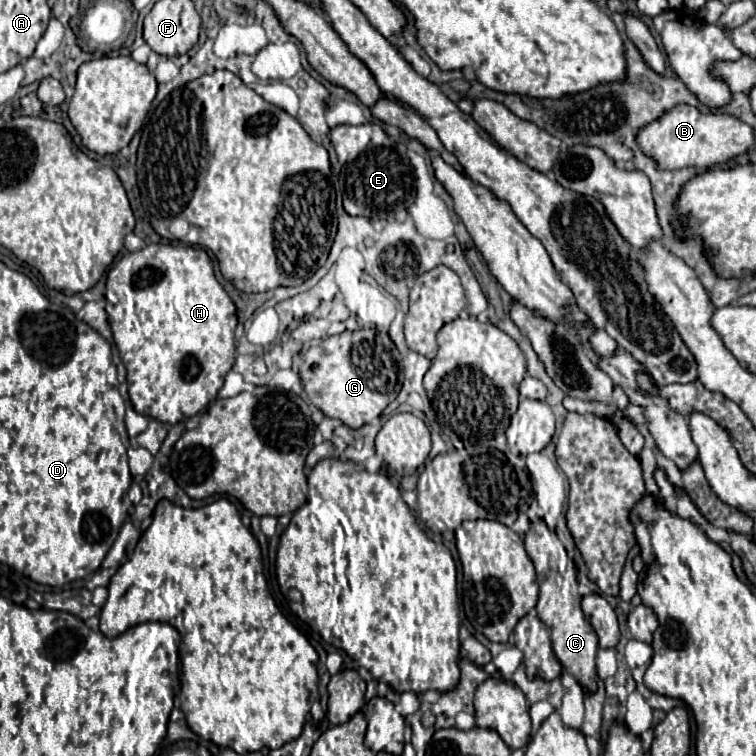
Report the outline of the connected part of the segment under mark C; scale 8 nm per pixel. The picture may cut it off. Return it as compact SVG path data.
M544 520L532 522L530 530L524 536L524 544L526 544L528 556L532 558L532 562L536 566L536 574L540 578L540 596L538 596L536 612L538 612L538 618L542 622L546 622L552 630L550 638L552 638L554 654L560 660L560 664L564 666L564 670L570 672L572 676L576 676L584 688L596 690L598 676L596 676L594 658L598 652L598 638L580 608L582 596L576 590L574 562L566 554L566 548L556 538L556 534L544 524Z

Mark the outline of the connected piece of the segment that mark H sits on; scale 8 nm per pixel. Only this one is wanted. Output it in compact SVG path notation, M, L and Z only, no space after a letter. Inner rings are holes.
M148 244L142 250L126 252L108 272L104 300L113 342L128 372L130 402L138 414L146 414L164 424L176 424L196 416L216 398L224 376L234 364L234 330L238 318L234 302L218 284L212 262L204 250Z

